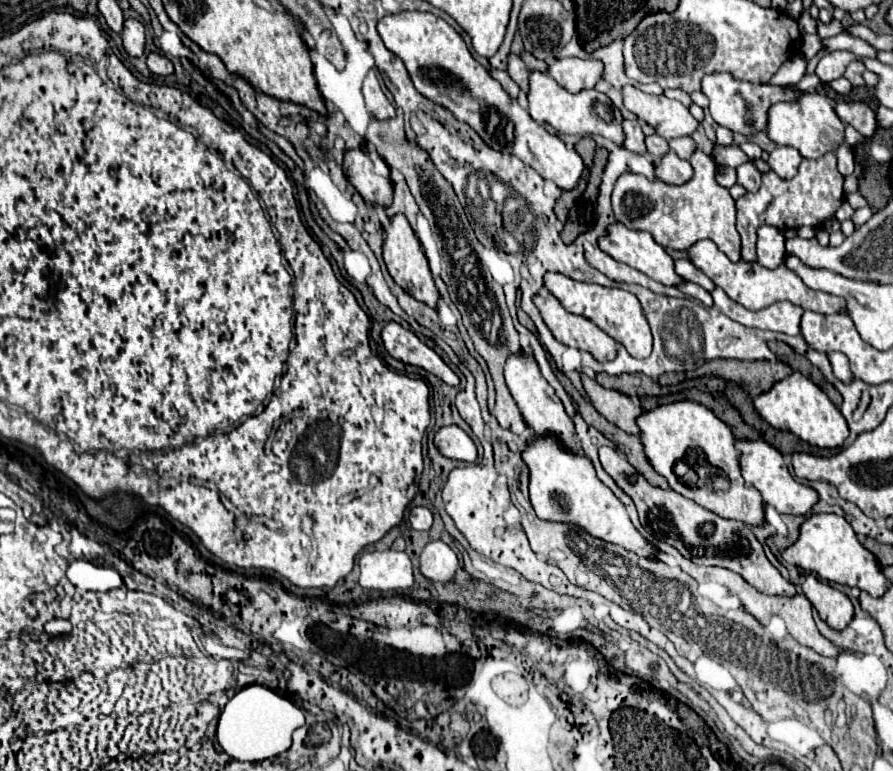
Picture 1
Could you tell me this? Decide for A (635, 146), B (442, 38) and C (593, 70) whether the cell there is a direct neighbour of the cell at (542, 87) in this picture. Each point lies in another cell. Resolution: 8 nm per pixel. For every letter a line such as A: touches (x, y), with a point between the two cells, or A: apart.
A: touches (623, 132)
B: touches (532, 117)
C: touches (564, 87)

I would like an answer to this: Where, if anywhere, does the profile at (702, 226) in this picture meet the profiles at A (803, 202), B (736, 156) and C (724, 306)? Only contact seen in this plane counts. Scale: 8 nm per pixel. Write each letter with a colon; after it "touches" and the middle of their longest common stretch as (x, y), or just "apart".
A: touches (737, 229)
B: touches (713, 161)
C: apart

